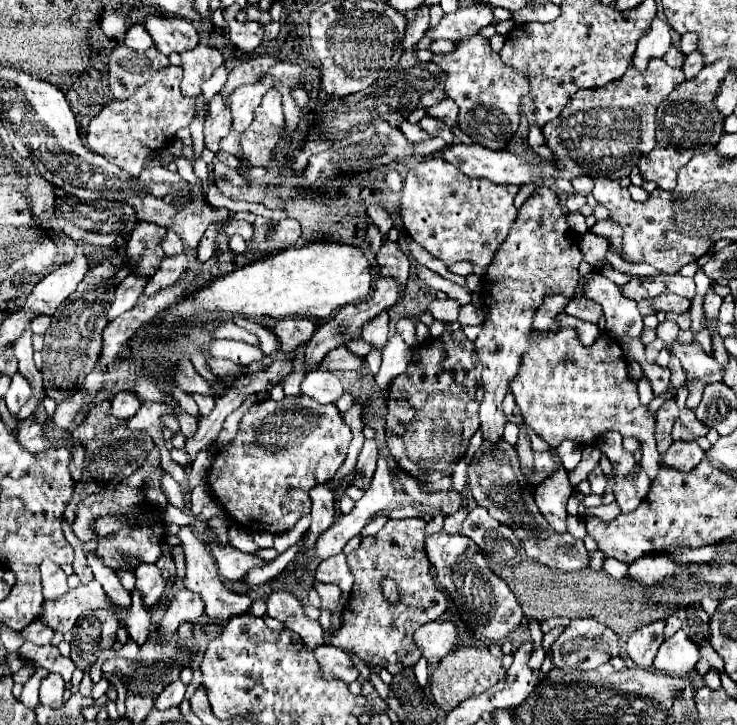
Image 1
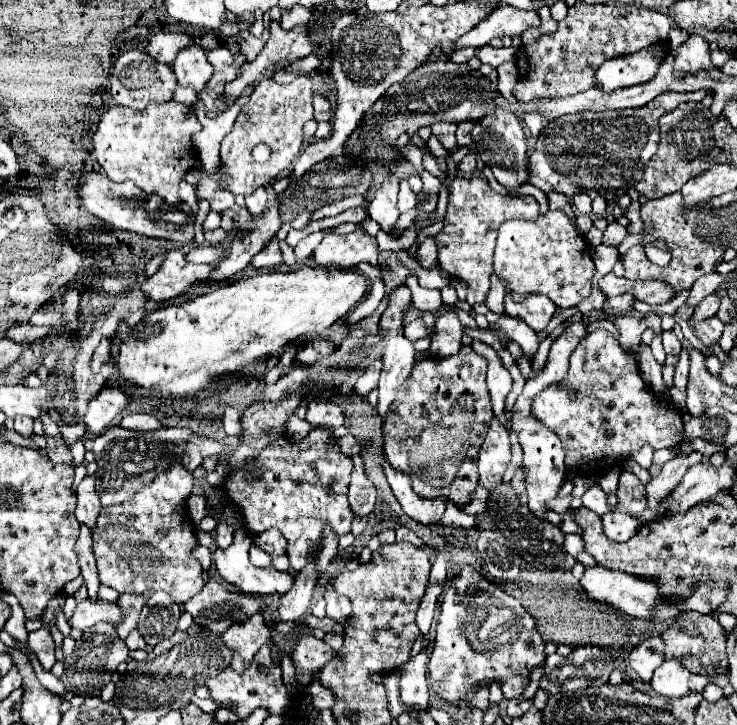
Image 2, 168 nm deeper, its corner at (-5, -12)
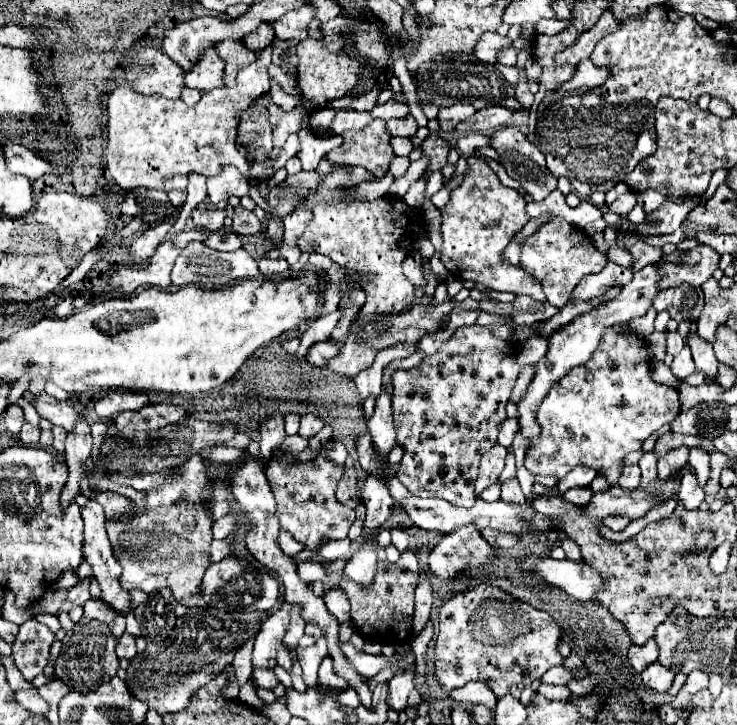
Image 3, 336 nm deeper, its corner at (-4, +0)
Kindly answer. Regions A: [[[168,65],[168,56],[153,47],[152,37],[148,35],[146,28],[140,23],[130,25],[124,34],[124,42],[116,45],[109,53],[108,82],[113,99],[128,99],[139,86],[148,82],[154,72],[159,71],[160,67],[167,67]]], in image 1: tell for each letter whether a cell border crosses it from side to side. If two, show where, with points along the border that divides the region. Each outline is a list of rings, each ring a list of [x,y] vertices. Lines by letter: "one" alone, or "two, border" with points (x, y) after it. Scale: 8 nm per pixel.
A: two, border (123, 44), (136, 51), (143, 51), (152, 47)

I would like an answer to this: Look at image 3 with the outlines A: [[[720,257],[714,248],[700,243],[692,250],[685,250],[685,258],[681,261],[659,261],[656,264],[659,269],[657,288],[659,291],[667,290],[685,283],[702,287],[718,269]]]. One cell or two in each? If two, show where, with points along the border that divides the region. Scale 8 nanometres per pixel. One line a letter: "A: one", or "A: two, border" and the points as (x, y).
A: one

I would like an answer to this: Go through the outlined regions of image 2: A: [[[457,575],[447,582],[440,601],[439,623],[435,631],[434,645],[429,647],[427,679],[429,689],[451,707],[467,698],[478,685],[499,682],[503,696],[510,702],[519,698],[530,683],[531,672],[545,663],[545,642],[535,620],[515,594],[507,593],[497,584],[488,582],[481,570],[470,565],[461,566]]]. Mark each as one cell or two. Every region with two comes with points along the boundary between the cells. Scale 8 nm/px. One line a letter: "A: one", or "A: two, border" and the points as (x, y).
A: one

